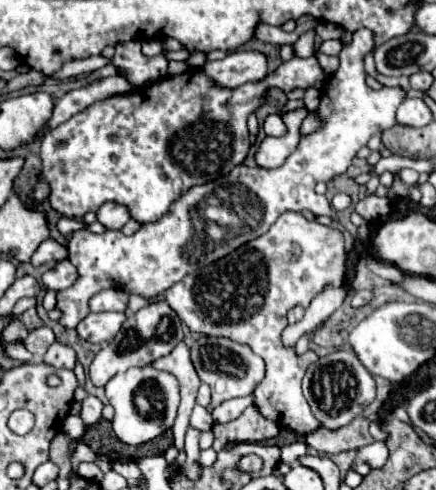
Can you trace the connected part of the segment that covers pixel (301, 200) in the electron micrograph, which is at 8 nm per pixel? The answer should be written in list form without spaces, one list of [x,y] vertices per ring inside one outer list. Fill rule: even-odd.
[[[355,31],[353,43],[343,47],[339,55],[339,71],[331,75],[329,85],[323,89],[321,105],[317,107],[325,121],[321,131],[303,137],[299,147],[281,167],[233,167],[223,179],[195,185],[185,191],[171,203],[169,211],[159,221],[145,223],[129,237],[121,231],[105,231],[101,235],[91,231],[73,233],[67,247],[69,261],[77,267],[77,279],[69,289],[57,291],[57,309],[61,311],[59,323],[65,329],[75,329],[77,323],[91,313],[91,295],[103,289],[121,289],[143,295],[145,299],[157,297],[185,275],[191,275],[199,267],[207,267],[239,249],[243,243],[257,239],[287,211],[311,211],[315,215],[331,217],[333,211],[327,197],[313,191],[317,181],[329,181],[335,175],[343,175],[371,135],[391,129],[397,123],[395,111],[405,99],[403,89],[383,87],[373,91],[365,85],[363,55],[369,51],[373,51],[371,31]]]

